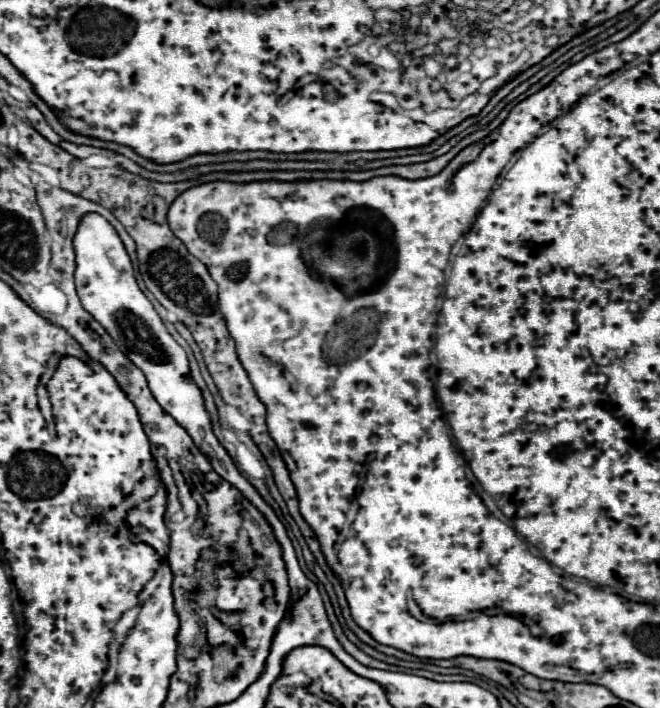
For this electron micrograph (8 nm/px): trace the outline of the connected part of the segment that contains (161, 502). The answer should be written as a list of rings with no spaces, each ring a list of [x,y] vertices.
[[[162,488],[148,500],[144,500],[142,504],[134,506],[132,510],[128,510],[128,516],[126,516],[126,526],[138,534],[138,526],[144,528],[146,532],[150,532],[152,536],[164,540],[168,538],[168,532],[166,532],[166,526],[164,526],[164,520],[162,520],[162,514],[164,514],[164,508],[166,508],[166,494],[162,492]]]

